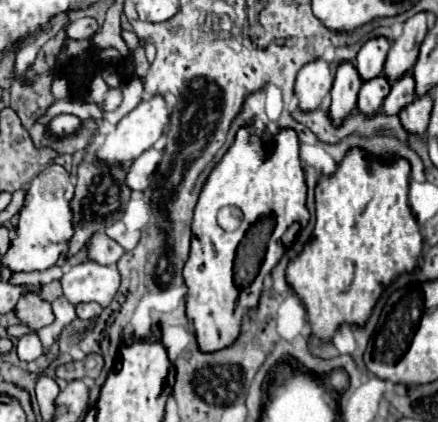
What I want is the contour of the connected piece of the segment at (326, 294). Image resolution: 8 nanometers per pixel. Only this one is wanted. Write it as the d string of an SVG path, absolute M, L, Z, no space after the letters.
M352 150L338 164L332 178L320 178L316 186L316 226L314 238L304 246L304 252L288 264L286 280L302 300L312 336L320 342L332 342L332 336L342 324L364 326L372 316L374 304L380 300L382 290L390 286L400 274L412 272L422 254L422 234L416 218L408 206L408 174L406 160L380 164L366 158L360 150Z

